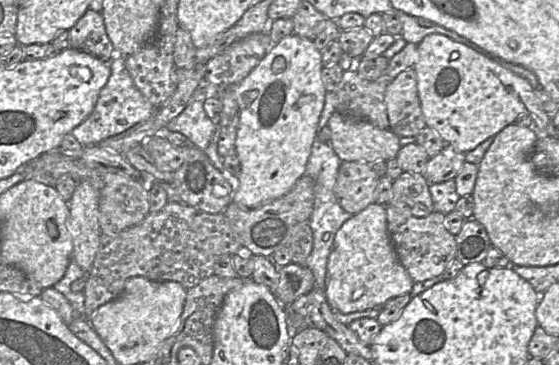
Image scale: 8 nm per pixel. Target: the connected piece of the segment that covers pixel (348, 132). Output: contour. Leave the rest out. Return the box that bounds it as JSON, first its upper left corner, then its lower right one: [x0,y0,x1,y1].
[328,111,400,162]

